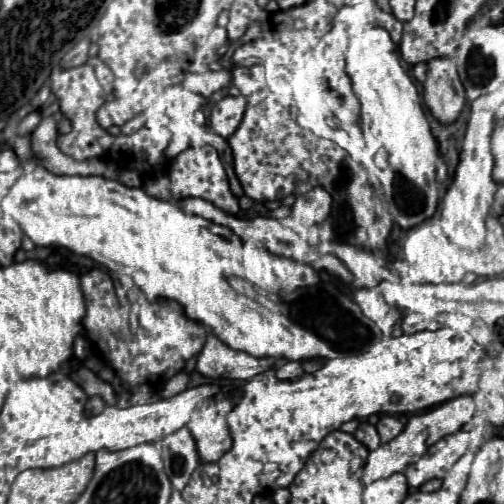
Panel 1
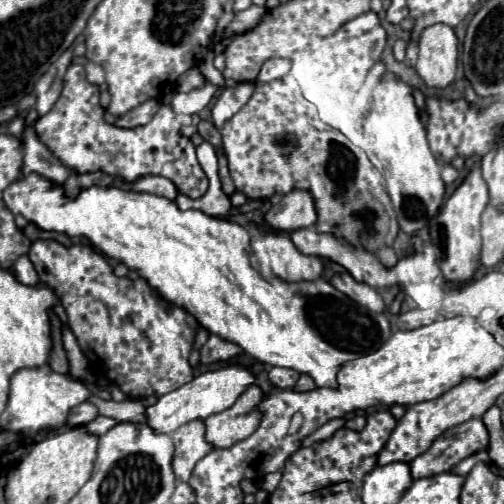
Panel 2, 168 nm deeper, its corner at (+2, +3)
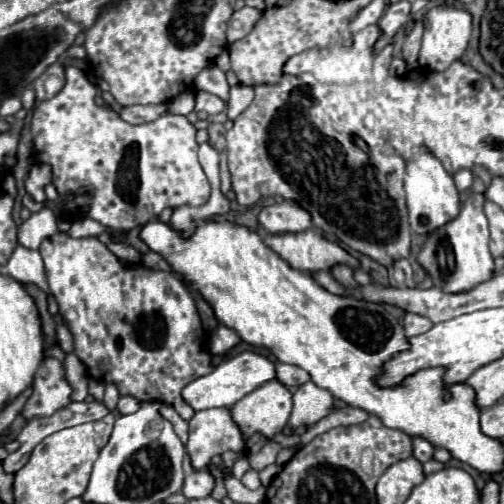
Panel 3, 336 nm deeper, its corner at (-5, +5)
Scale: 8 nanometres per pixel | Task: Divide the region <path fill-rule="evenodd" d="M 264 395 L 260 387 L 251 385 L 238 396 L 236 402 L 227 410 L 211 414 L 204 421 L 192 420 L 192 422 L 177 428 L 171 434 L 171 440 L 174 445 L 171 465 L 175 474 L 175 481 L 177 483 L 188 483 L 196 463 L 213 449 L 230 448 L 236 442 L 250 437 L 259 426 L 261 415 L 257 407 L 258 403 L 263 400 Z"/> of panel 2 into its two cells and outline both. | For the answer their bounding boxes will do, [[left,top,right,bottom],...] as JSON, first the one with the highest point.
[[205,385,264,449],[171,420,213,483]]

